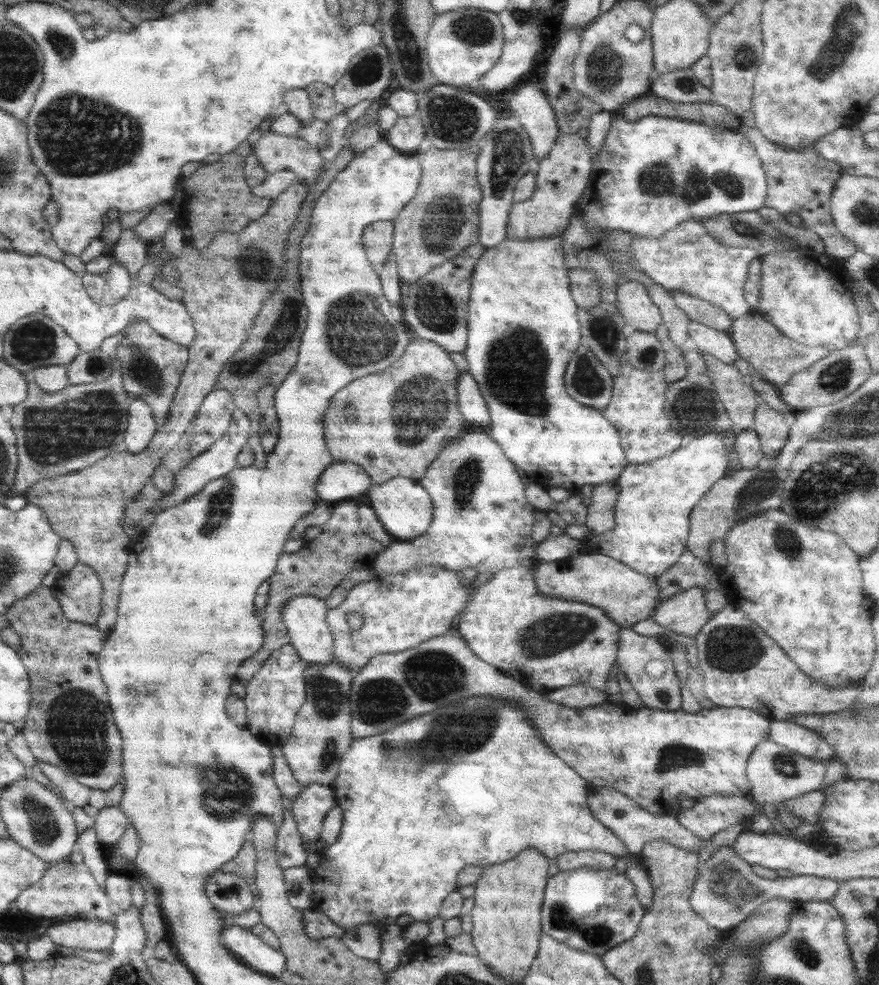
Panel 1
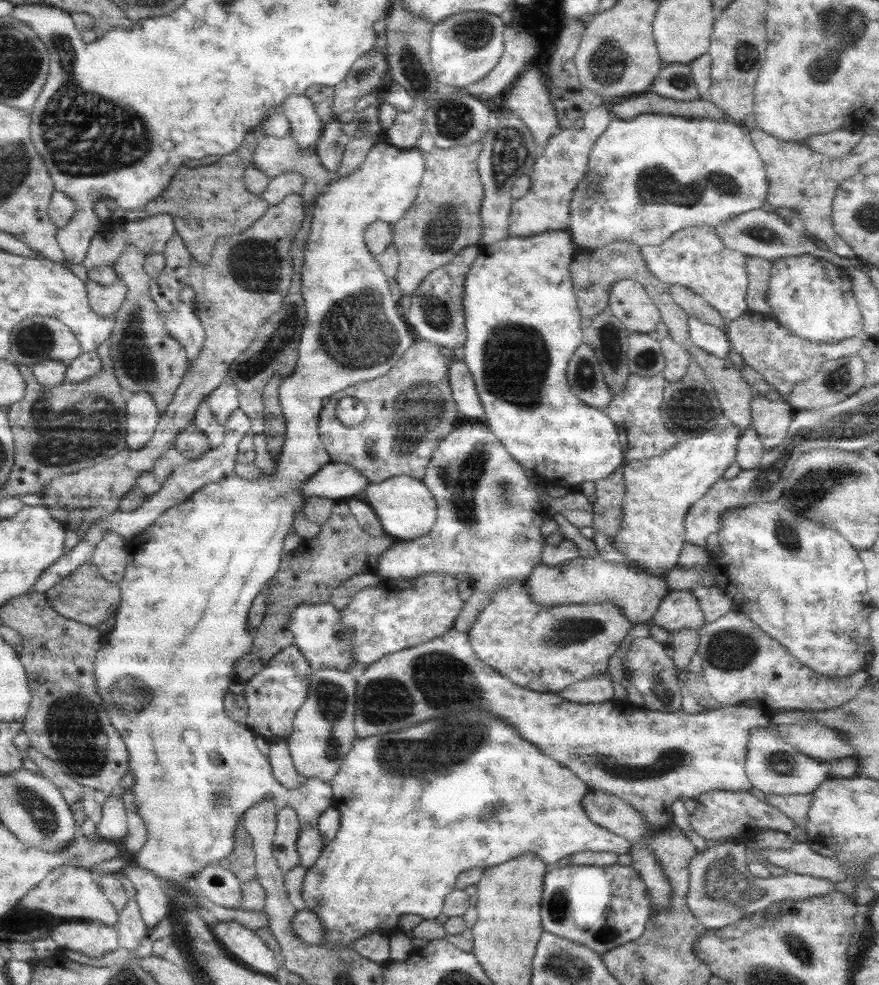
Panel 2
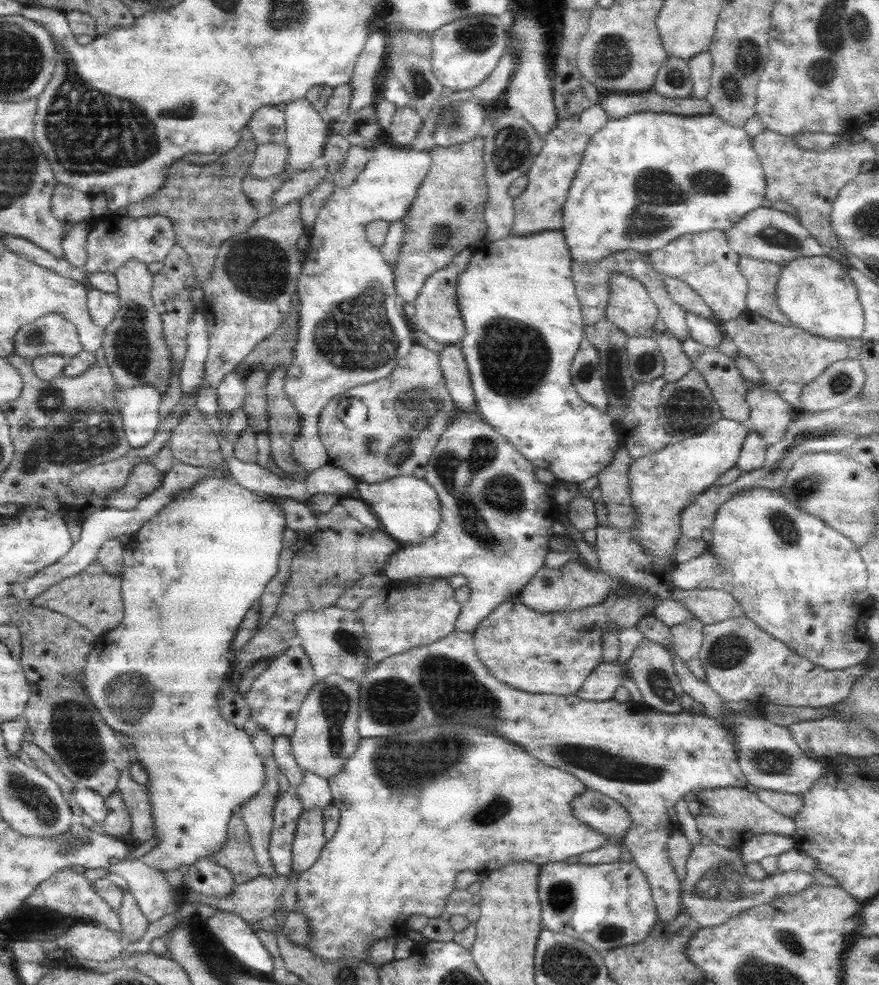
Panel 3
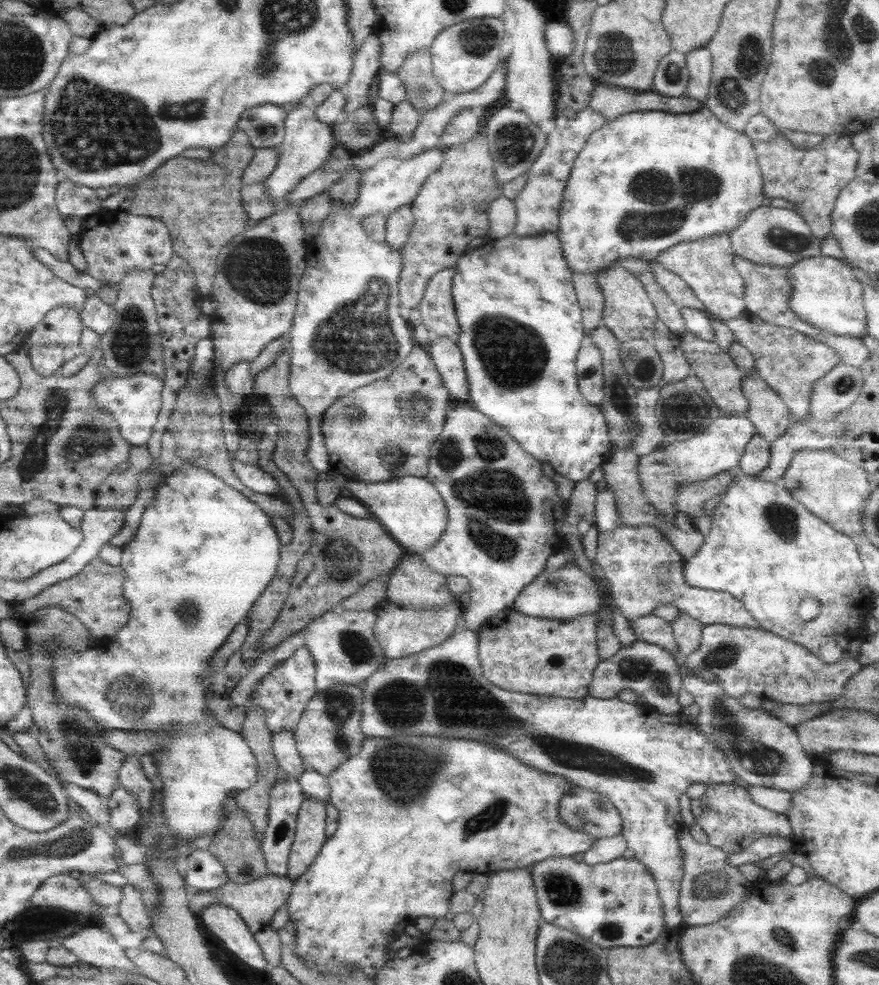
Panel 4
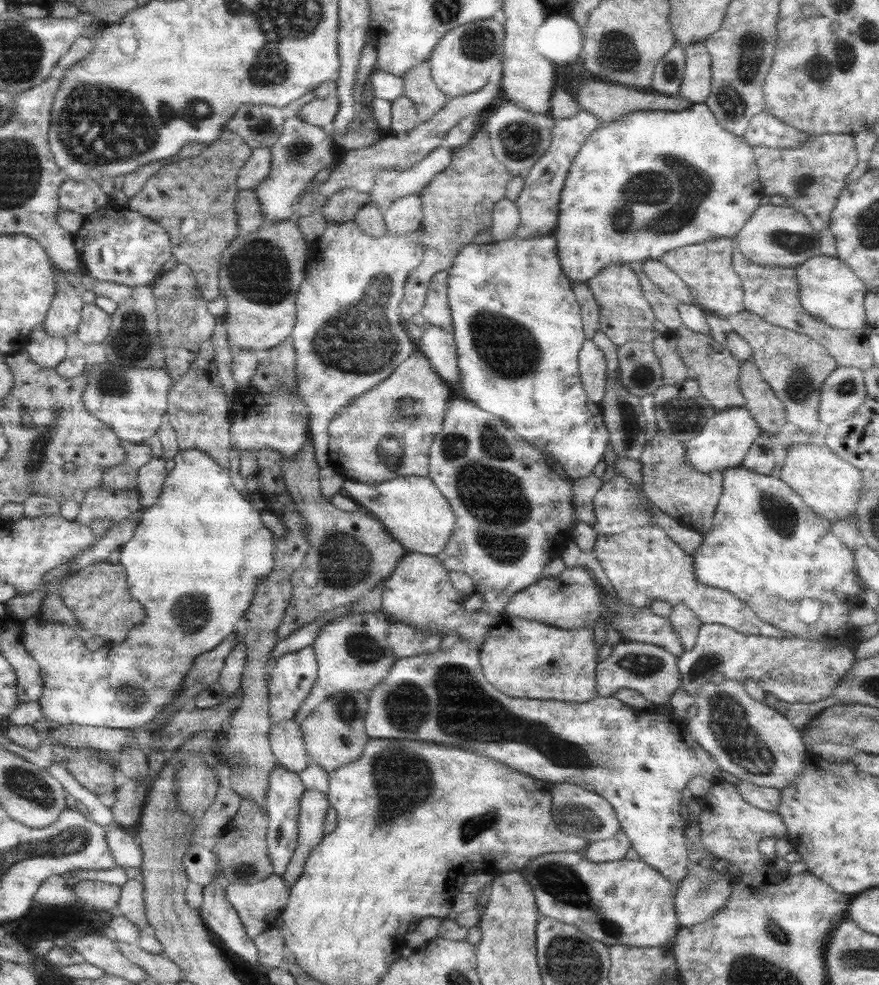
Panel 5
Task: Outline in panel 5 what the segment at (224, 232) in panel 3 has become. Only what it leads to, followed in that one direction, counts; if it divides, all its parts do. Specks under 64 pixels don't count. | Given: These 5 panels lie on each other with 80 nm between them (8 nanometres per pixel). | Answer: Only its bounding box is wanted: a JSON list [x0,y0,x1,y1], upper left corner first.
[125,129,252,301]

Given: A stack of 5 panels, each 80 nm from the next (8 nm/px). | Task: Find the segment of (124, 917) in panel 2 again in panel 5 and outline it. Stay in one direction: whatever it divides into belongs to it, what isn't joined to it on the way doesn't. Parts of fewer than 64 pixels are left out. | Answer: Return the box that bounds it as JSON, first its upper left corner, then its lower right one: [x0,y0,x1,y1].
[117,878,149,931]

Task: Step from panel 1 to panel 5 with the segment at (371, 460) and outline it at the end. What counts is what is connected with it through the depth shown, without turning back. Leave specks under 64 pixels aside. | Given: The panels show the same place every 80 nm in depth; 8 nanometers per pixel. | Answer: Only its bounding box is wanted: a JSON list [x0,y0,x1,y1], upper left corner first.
[328,350,455,483]

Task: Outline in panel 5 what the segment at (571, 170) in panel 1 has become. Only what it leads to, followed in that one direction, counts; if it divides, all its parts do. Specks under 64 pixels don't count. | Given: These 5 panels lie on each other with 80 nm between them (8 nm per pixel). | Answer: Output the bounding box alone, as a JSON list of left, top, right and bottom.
[515,109,602,239]

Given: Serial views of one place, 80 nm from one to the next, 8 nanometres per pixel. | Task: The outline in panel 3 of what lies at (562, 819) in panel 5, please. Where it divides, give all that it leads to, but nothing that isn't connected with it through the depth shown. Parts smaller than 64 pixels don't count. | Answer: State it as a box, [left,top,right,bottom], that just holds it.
[570,789,632,838]

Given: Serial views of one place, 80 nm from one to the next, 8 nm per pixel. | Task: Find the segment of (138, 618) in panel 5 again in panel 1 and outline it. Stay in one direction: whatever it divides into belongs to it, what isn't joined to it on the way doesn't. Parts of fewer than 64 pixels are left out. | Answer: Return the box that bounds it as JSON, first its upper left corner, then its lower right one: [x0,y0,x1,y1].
[51,564,103,625]

